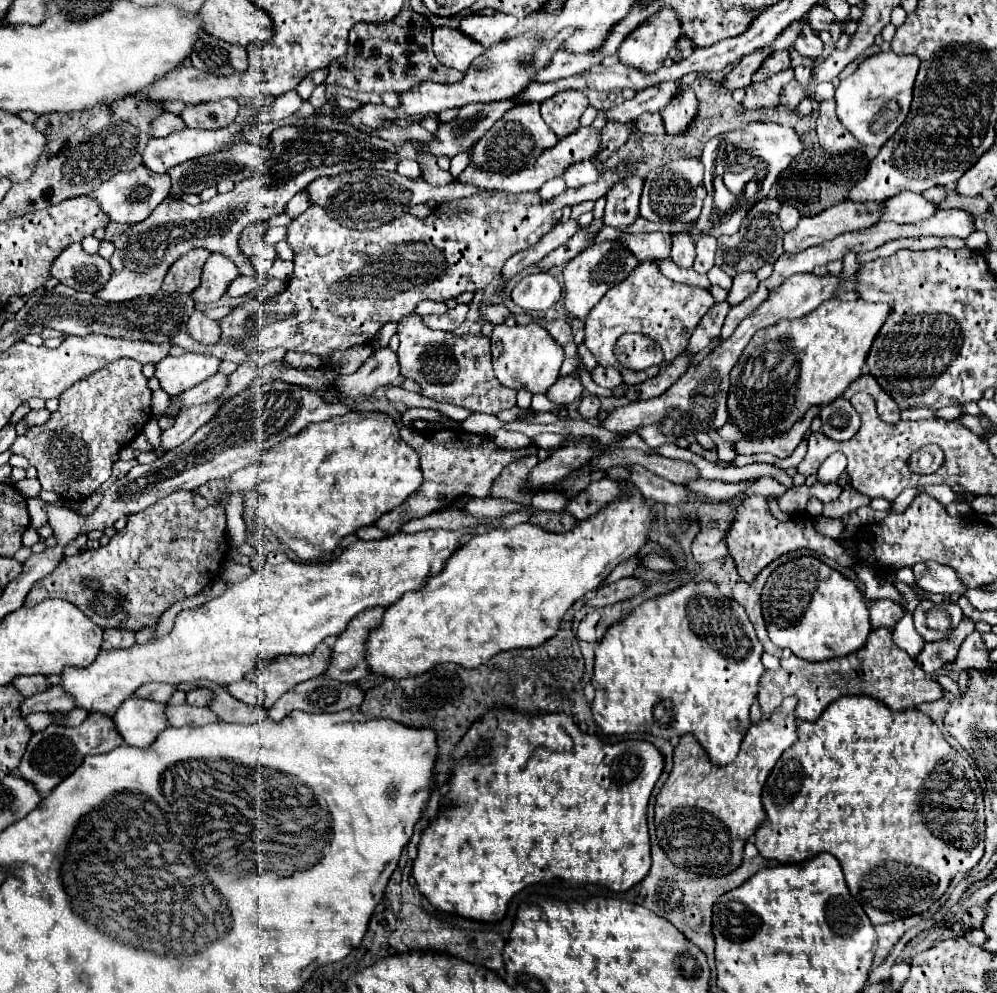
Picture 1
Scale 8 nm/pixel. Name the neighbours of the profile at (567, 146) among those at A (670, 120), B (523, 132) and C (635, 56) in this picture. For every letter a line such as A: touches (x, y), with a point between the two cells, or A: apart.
A: apart
B: touches (516, 169)
C: apart

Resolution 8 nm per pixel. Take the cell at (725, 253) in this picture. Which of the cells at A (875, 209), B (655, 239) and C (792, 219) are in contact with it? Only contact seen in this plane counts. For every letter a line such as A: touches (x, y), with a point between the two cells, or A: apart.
A: touches (782, 242)
B: apart
C: touches (778, 220)

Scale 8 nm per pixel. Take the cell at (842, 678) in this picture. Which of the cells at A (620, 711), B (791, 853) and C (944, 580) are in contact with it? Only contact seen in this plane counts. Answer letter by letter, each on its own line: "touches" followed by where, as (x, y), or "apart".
A: touches (758, 687)
B: touches (858, 694)
C: apart

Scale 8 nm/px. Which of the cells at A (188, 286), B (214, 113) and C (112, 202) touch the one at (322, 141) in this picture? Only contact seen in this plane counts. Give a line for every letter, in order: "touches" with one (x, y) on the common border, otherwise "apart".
A: touches (180, 257)
B: apart
C: touches (149, 214)

